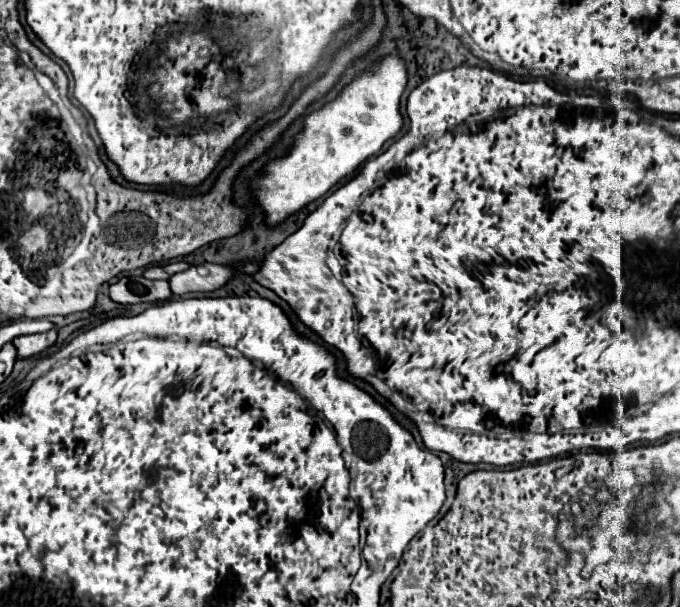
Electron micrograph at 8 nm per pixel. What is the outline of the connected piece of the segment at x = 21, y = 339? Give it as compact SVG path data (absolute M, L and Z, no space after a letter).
M56 330L44 332L44 334L30 334L30 336L18 336L12 344L18 348L18 358L30 358L34 354L44 352L56 342Z

